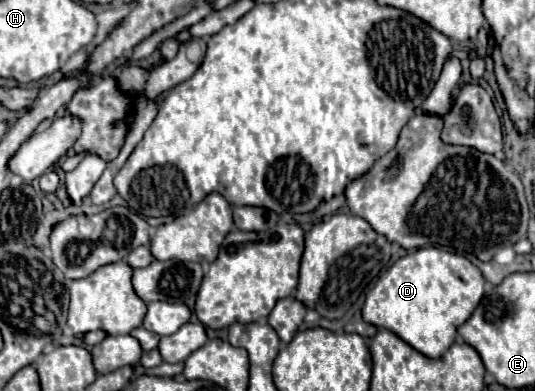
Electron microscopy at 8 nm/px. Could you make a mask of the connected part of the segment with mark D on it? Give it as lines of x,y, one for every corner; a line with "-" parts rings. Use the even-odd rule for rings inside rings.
434,246
408,251
394,262
367,291
362,307
364,322
398,334
428,358
440,358
456,340
456,330
485,296
482,272
464,256

